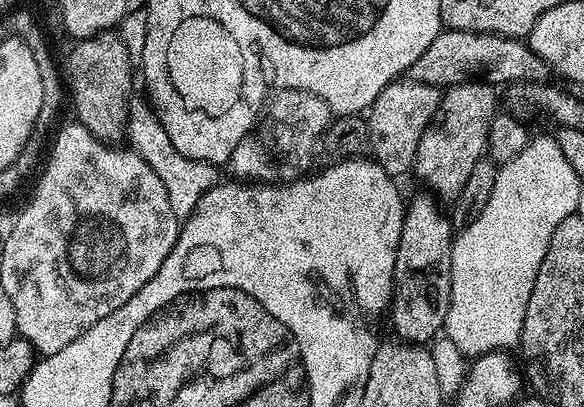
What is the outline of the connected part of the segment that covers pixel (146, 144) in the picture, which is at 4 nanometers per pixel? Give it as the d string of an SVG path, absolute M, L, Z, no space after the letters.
M133 94L130 98L130 104L127 106L127 133L125 136L128 145L160 177L165 186L165 192L168 193L173 214L181 220L190 218L204 192L218 185L221 178L217 172L218 167L214 163L189 160L188 157L181 156L173 147L169 134L165 132L164 126L144 95Z

